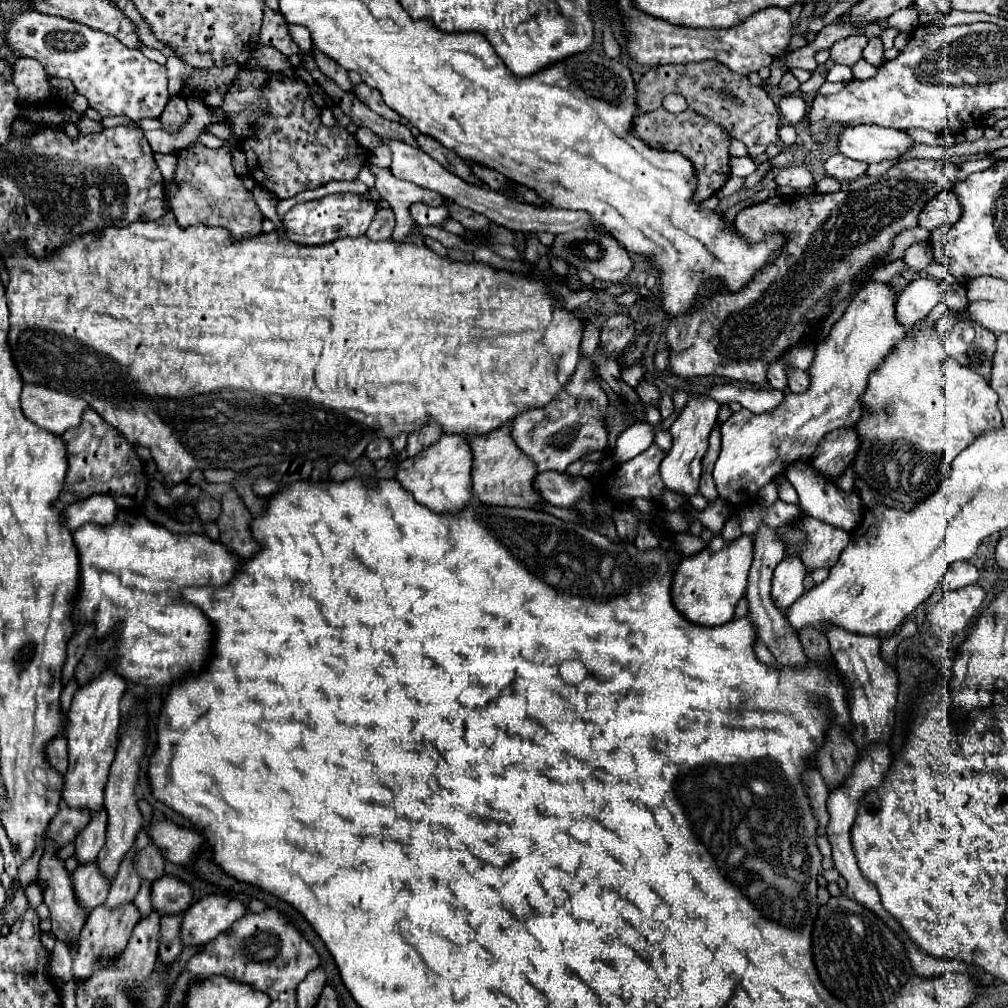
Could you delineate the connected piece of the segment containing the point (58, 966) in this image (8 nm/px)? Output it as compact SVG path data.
M57 940L55 948L51 952L51 972L53 972L53 976L67 982L71 978L71 968L73 968L71 946L63 940Z

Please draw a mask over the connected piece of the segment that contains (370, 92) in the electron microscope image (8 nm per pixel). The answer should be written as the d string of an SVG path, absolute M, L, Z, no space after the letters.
M365 82L355 84L355 86L353 86L353 92L355 92L355 96L357 96L363 104L367 104L367 106L369 106L373 112L377 112L379 116L389 118L389 120L399 120L399 118L401 118L395 110L391 110L389 106L385 106L385 102L381 100L381 94L377 94L377 90L369 88Z

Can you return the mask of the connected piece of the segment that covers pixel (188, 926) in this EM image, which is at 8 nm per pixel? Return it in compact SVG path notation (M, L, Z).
M219 894L205 896L189 906L181 920L183 946L201 946L211 942L221 932L245 914L245 906L239 900L231 900Z

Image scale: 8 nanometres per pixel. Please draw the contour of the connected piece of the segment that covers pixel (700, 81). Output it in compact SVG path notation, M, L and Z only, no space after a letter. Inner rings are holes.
M699 62L699 64L665 64L651 68L643 74L637 90L637 104L641 112L651 112L661 108L661 100L667 94L681 94L691 110L697 110L697 114L705 114L707 118L713 118L713 122L725 126L733 138L743 142L747 146L747 152L751 156L761 156L767 150L767 144L777 144L777 126L779 126L780 114L778 106L763 86L753 86L747 76L741 76L737 72L731 72L727 66L721 66L719 62Z

